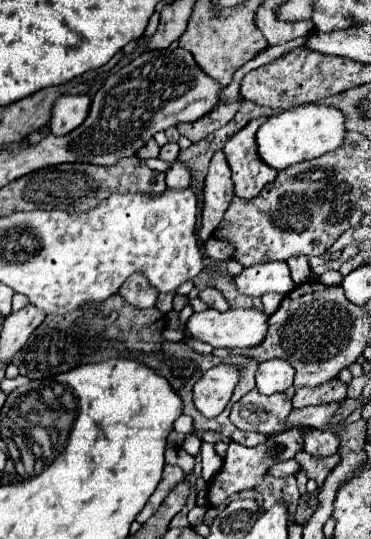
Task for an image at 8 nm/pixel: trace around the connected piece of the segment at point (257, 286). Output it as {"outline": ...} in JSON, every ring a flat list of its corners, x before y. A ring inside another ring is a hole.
{"outline":[[279,260,245,268,235,278,235,284,239,294,245,296,263,296,267,292,277,292,285,296,291,292,291,288,295,288,289,276,287,262,279,262]]}

